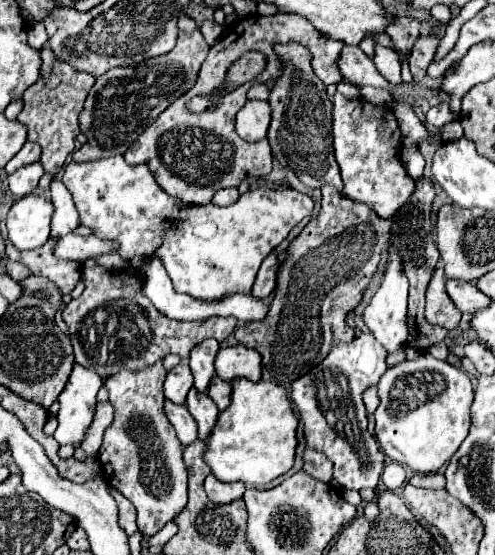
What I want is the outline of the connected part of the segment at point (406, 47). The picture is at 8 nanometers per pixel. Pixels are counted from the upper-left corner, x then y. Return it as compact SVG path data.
M408 17L408 21L410 21L410 29L408 27L390 25L390 33L388 33L390 39L392 39L394 51L400 55L400 61L406 61L410 57L414 41L420 37L422 23L418 19L412 19L412 17Z

